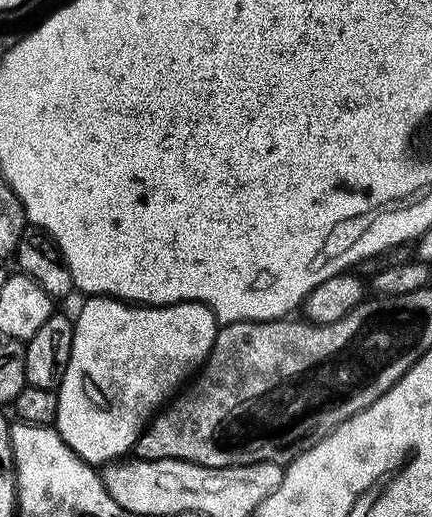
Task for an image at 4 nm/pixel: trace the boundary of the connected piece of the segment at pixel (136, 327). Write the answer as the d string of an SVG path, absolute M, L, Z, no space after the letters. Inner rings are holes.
M91 297L86 302L87 304L80 309L79 316L76 314L73 319L71 356L69 357L69 365L65 369L65 377L59 382L57 388L59 404L57 405L57 417L53 426L58 431L59 436L67 442L69 449L73 449L75 455L80 455L83 460L92 465L110 465L122 460L134 448L143 428L151 422L156 412L176 394L177 388L184 382L182 379L187 374L190 376L192 373L198 372L206 363L207 354L213 349L217 320L215 314L204 303L168 303L165 307L148 307L110 297Z

